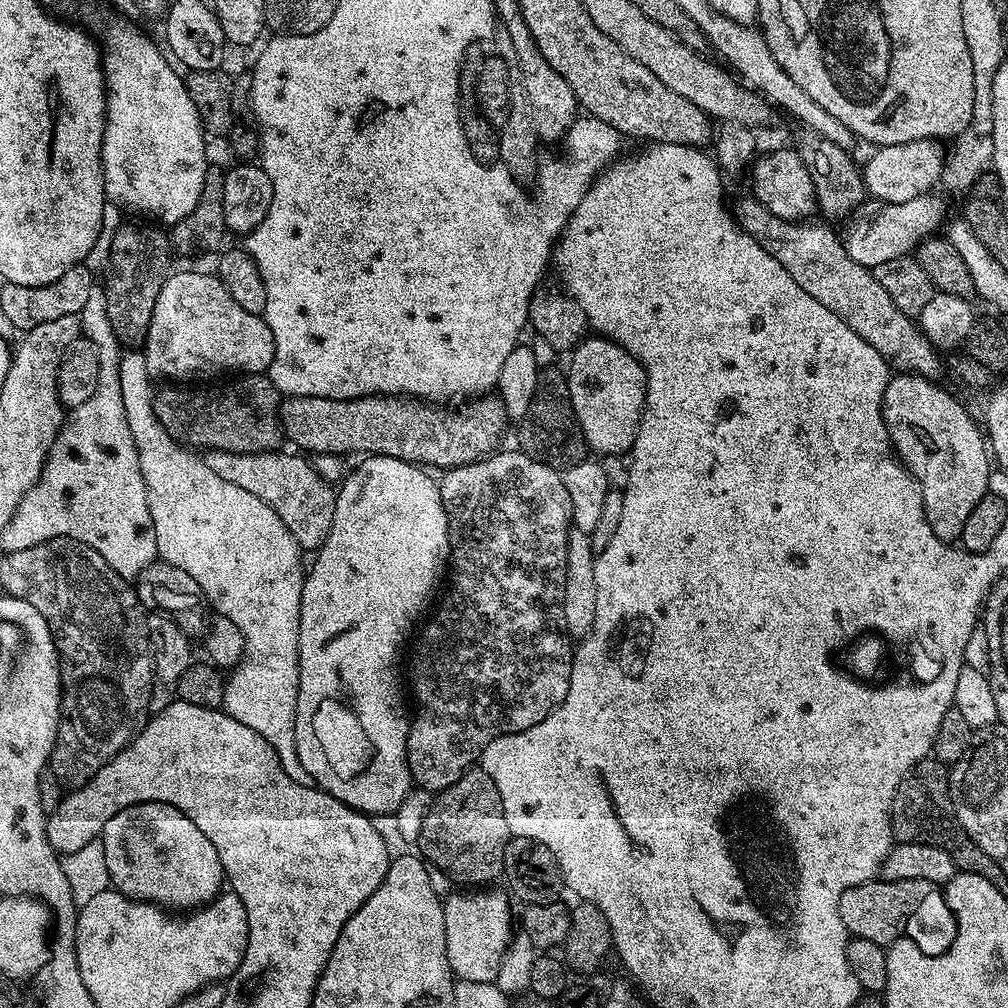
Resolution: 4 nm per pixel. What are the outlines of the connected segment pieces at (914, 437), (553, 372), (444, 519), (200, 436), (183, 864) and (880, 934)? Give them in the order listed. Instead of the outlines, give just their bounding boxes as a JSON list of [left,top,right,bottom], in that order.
[[884,372,990,542],[518,366,590,470],[296,456,450,818],[152,374,282,454],[122,800,226,910],[840,878,934,946]]

